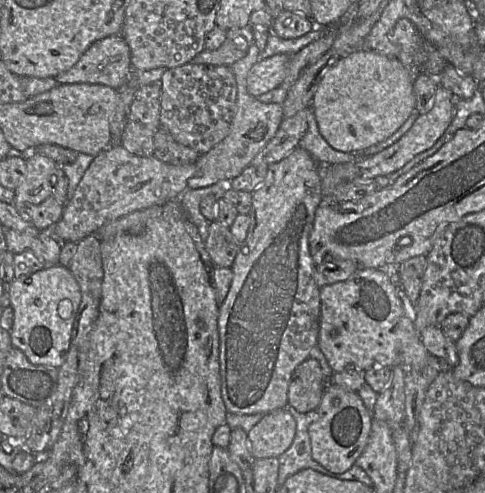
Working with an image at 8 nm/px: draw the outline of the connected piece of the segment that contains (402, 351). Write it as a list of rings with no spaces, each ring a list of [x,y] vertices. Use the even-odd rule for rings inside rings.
[[[381,268],[359,269],[348,279],[320,288],[318,346],[334,372],[402,366],[422,370],[429,352],[411,319],[412,304]]]

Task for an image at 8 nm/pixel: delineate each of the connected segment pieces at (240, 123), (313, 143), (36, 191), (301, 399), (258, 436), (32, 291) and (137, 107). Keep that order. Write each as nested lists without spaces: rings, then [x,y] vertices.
[[[252,44],[245,57],[236,61],[231,70],[237,84],[236,111],[228,135],[209,152],[200,155],[196,164],[196,173],[187,182],[187,189],[201,189],[218,182],[230,182],[247,168],[255,156],[275,136],[284,120],[283,105],[263,103],[247,91],[247,77],[252,66],[260,60],[257,45]]]
[[[312,109],[307,121],[307,131],[299,141],[298,147],[305,149],[319,164],[354,162],[364,157],[360,154],[342,152],[333,148],[321,135]]]
[[[31,152],[26,159],[27,173],[23,182],[15,189],[13,205],[18,207],[26,203],[38,205],[49,196],[53,196],[50,177],[56,173],[58,164],[52,159],[36,152]]]
[[[309,358],[294,371],[288,387],[288,404],[300,413],[317,410],[328,385],[319,362]]]
[[[286,408],[263,415],[247,433],[252,455],[278,458],[291,446],[295,433],[296,421]]]
[[[45,266],[32,274],[14,278],[5,287],[13,308],[12,345],[34,365],[61,367],[71,344],[72,328],[81,302],[81,291],[67,266]]]
[[[161,80],[137,89],[129,120],[138,121],[156,133],[160,128]]]

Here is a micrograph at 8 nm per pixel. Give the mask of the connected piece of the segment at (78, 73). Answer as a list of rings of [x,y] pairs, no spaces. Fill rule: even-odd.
[[[117,34],[95,41],[72,68],[58,74],[55,79],[60,84],[102,84],[118,91],[125,86],[131,72],[131,51],[129,45],[122,34]]]

